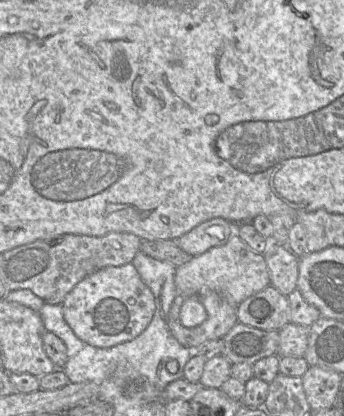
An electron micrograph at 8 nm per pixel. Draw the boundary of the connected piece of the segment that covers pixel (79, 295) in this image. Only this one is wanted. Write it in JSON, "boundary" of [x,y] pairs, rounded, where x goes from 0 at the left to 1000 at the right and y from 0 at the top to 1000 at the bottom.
{"boundary":[[[384,632],[317,639],[247,666],[189,712],[183,762],[241,822],[311,837],[378,820],[410,803],[451,752],[451,716]]]}

